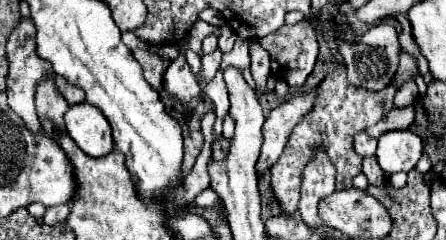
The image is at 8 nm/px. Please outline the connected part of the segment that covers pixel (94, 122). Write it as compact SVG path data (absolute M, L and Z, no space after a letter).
M88 102L74 104L64 114L64 122L70 138L88 156L106 156L114 150L112 128L96 106Z

